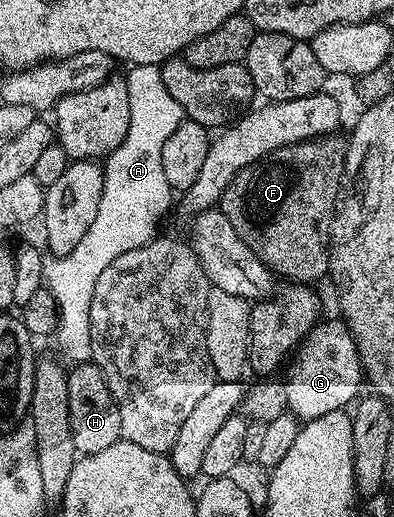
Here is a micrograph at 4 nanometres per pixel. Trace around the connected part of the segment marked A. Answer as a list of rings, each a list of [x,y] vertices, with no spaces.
[[[135,63],[128,71],[124,80],[131,101],[131,125],[127,125],[123,145],[115,148],[104,160],[105,180],[103,197],[99,197],[99,213],[95,213],[91,229],[83,233],[83,241],[79,241],[71,253],[50,258],[44,264],[44,286],[57,306],[55,340],[64,357],[75,365],[90,362],[93,358],[89,332],[91,297],[95,297],[95,281],[99,281],[99,273],[103,273],[115,257],[123,257],[123,253],[139,249],[158,238],[157,226],[169,206],[175,203],[173,186],[163,174],[163,145],[167,137],[185,122],[185,110],[163,86],[160,66]]]

